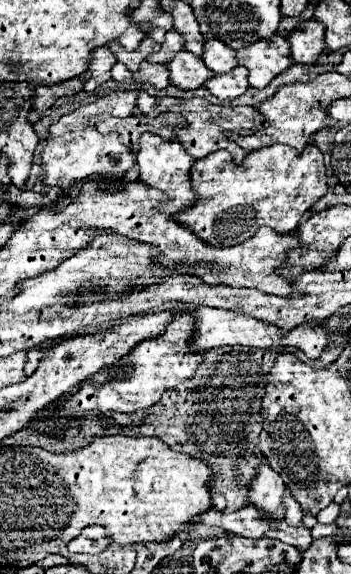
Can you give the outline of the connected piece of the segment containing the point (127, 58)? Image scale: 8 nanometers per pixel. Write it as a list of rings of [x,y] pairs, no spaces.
[[[146,37],[134,51],[126,51],[126,49],[120,49],[118,53],[116,53],[116,59],[118,61],[122,61],[130,71],[136,71],[138,69],[138,65],[152,53],[152,51],[158,51],[160,49],[160,45],[156,43],[156,41],[152,41],[150,37]]]

